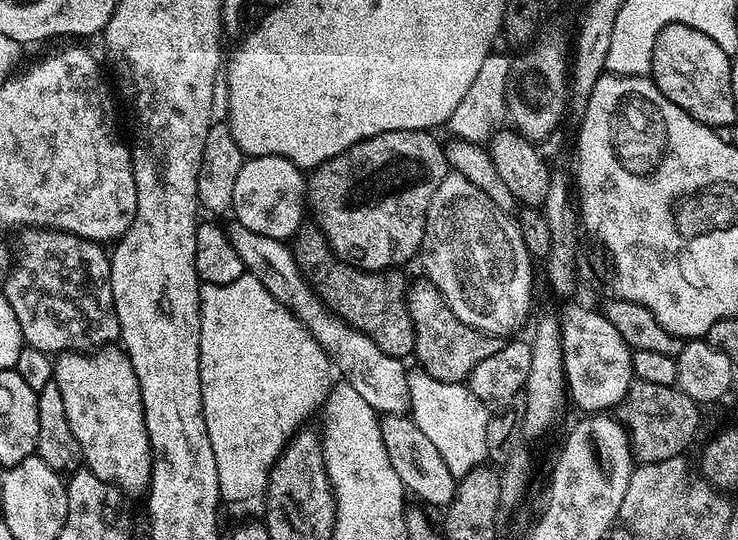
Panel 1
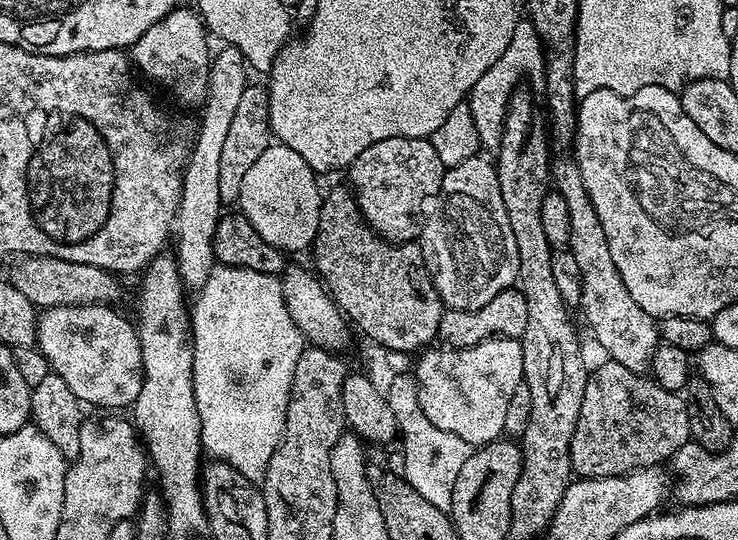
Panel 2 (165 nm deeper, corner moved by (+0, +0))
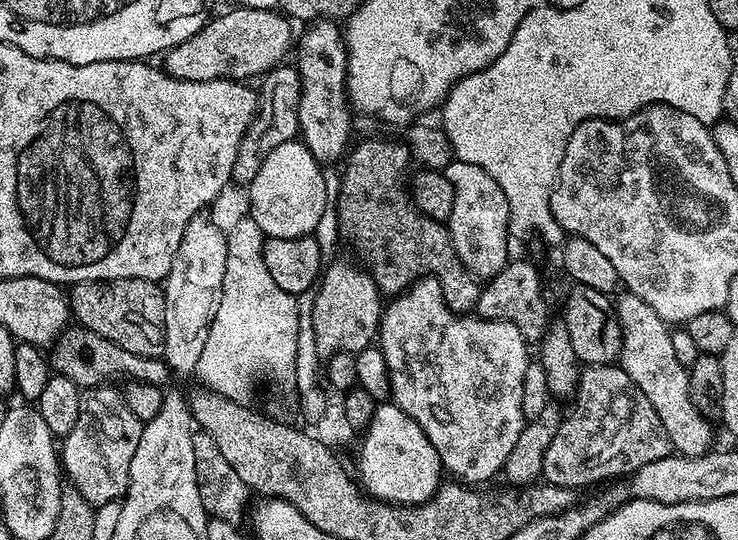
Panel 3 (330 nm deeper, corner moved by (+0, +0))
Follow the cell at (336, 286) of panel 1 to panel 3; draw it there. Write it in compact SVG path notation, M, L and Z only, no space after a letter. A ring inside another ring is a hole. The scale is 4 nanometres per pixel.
M364 140L358 144L347 153L343 161L344 173L340 176L340 197L337 200L335 197L334 200L334 212L336 208L336 220L340 223L341 234L356 247L357 254L368 263L364 263L367 271L371 273L385 297L395 298L424 276L435 276L440 281L444 301L451 312L471 313L480 297L481 281L470 275L466 266L462 266L447 227L416 207L412 193L406 187L410 180L408 167L414 164L407 143L400 141L399 144L396 140Z

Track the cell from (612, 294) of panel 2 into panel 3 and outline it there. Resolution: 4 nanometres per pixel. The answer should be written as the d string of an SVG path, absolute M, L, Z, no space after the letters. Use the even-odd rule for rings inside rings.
M627 290L621 291L615 297L614 303L616 305L616 317L622 330L619 367L623 368L624 375L650 402L655 419L662 422L666 432L669 434L669 440L672 443L673 449L679 455L697 457L707 454L713 447L712 426L714 424L711 419L705 419L698 408L694 406L694 402L691 401L690 394L688 393L689 369L684 368L682 362L678 362L678 358L674 358L673 329L665 320L658 318L658 314L654 314L654 310L650 306L646 306L646 302L642 302L642 298L638 298L632 292Z

